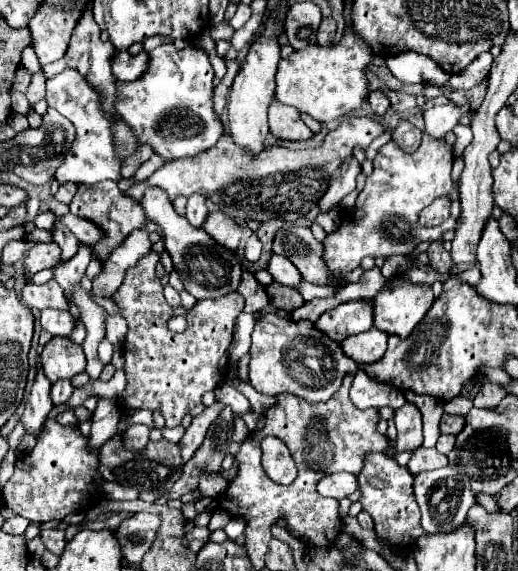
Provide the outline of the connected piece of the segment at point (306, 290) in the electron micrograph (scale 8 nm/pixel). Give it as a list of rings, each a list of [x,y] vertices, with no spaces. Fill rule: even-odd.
[[[303,283],[301,287],[297,287],[297,291],[303,295],[305,301],[315,299],[315,297],[329,297],[329,295],[337,295],[339,287],[319,287],[319,285],[311,285],[311,283]]]

